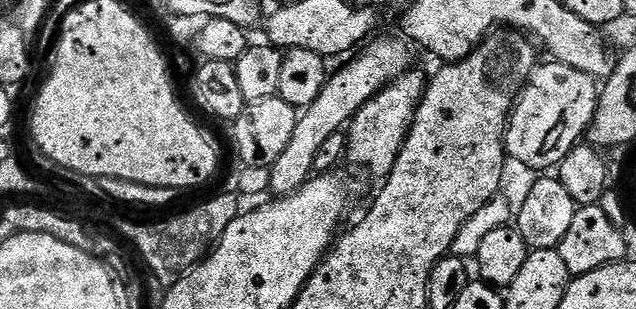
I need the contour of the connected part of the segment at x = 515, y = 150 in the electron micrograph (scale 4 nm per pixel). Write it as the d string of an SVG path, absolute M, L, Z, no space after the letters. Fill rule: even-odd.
M554 60L536 65L526 86L515 102L507 122L505 145L508 159L520 162L535 172L547 172L558 167L561 160L575 146L580 145L587 127L595 119L600 87L596 79L585 72Z

